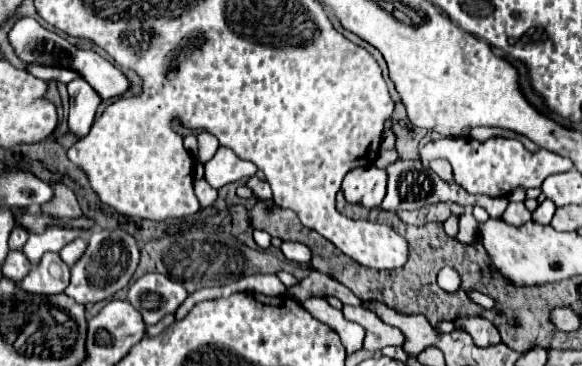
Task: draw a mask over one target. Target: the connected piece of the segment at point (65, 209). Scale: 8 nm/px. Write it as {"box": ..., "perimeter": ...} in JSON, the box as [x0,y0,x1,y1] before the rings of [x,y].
{"box":[41,182,77,218],"perimeter":[[[53,182],[53,200],[41,206],[41,212],[45,216],[55,216],[55,218],[77,218],[77,198],[65,184]]]}

